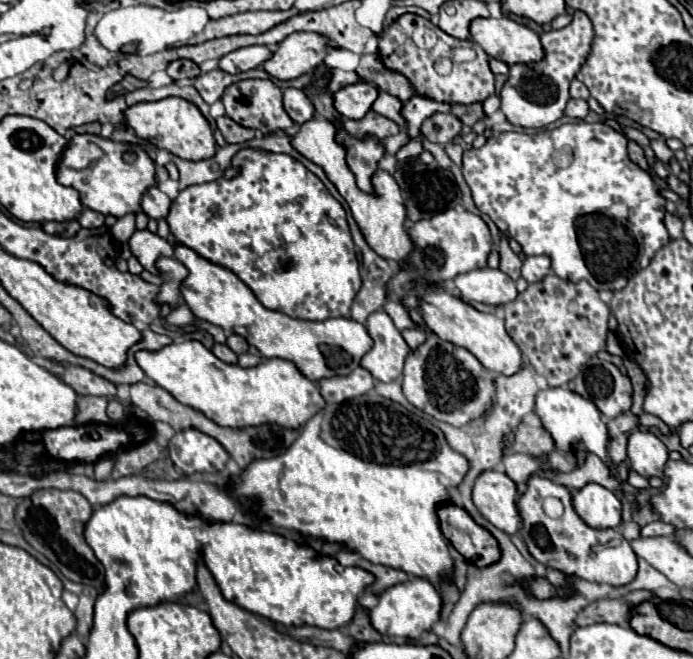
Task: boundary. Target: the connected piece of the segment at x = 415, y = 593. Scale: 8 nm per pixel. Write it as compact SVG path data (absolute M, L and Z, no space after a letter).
M410 579L406 583L398 583L388 587L378 595L378 605L368 609L370 625L382 637L402 637L402 639L418 639L424 631L428 631L440 617L440 595L434 585L426 579Z

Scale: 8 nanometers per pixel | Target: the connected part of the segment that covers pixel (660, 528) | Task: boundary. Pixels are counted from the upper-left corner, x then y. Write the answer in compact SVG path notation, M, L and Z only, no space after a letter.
M654 521L654 523L648 523L646 527L642 527L642 537L662 537L662 535L672 535L672 531L676 531L676 527L672 527L670 523Z

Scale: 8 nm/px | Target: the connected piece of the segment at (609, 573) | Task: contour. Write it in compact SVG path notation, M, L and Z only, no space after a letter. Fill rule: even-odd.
M530 477L528 491L520 495L518 509L524 519L522 537L526 539L530 555L546 567L558 569L568 577L586 579L592 583L610 583L610 585L624 585L636 577L636 553L632 551L630 543L622 537L622 533L614 529L590 529L578 517L572 507L572 495L564 485L556 485L544 477ZM546 497L556 497L564 505L564 515L552 519L544 513L542 503Z

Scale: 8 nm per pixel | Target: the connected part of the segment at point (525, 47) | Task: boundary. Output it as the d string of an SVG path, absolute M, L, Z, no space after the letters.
M508 17L474 19L470 35L490 57L504 61L506 65L536 63L544 59L540 35Z

